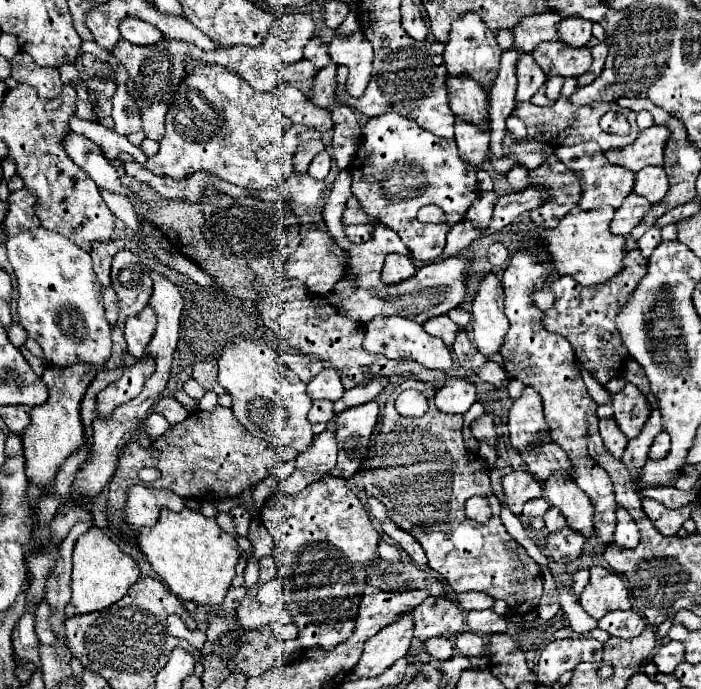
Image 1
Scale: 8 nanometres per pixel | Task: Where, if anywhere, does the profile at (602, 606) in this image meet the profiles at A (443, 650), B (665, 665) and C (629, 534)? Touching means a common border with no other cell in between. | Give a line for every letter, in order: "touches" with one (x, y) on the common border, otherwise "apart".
A: apart
B: apart
C: apart

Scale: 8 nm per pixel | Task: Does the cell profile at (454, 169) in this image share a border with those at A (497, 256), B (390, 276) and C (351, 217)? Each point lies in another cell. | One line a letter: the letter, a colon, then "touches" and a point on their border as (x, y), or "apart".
A: apart
B: touches (411, 258)
C: touches (361, 207)

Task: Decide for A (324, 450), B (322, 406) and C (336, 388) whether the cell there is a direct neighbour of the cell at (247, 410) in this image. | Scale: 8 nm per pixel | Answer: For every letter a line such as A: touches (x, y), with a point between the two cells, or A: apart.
A: touches (309, 446)
B: touches (308, 413)
C: touches (307, 393)

